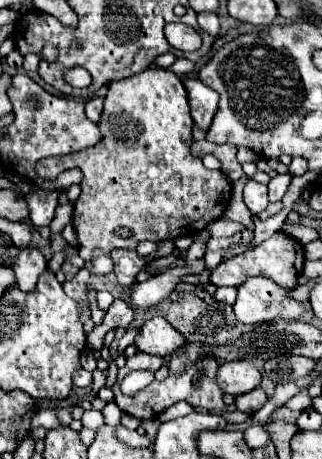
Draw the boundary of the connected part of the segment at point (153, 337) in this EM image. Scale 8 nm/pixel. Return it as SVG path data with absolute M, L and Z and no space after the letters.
M153 317L143 323L135 337L135 347L149 355L171 355L185 343L183 335L173 329L163 317Z

